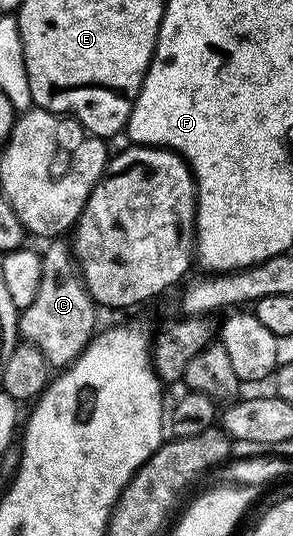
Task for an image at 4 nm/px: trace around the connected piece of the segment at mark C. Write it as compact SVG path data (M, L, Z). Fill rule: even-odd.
M53 239L46 245L49 246L40 250L39 291L35 291L35 299L31 299L29 306L20 310L17 331L22 342L37 348L47 365L60 371L89 345L98 328L99 306L87 291L81 270L77 268L77 260L73 258L70 242Z

